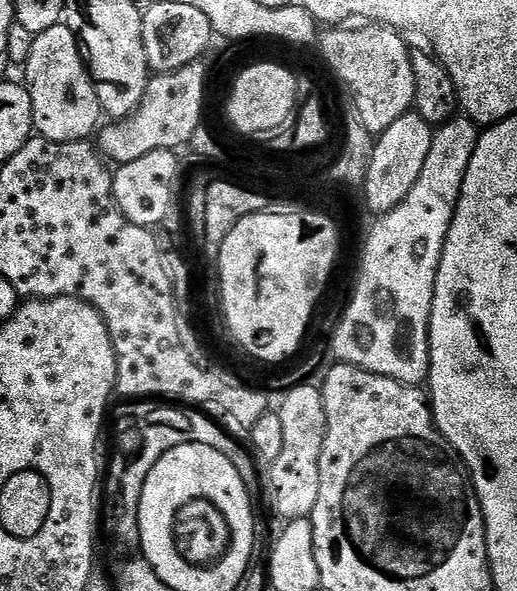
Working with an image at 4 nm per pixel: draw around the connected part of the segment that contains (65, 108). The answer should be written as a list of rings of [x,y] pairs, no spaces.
[[[61,22],[50,26],[50,30],[35,33],[34,47],[22,72],[32,103],[32,126],[39,135],[50,142],[76,143],[87,141],[101,127],[102,109],[96,84],[89,73],[82,45],[67,24]]]

